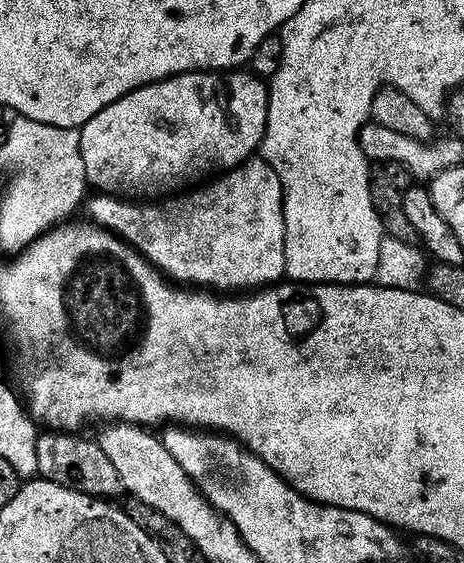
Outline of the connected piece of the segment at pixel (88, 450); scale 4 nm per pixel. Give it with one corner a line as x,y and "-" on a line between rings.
45,430
40,433
38,445
36,447
36,458
39,461
37,476
47,482
55,482
55,486
70,488
76,492
82,492
85,496
95,496
98,500
106,502
112,501
112,496
122,495
125,492
123,482
119,478
119,473
115,470
115,465
111,463
111,458
107,458
103,446
96,440
84,440
84,435
70,434
67,432
55,432

